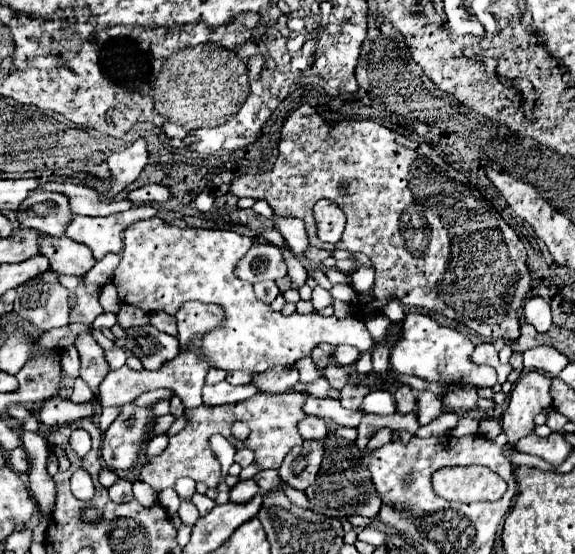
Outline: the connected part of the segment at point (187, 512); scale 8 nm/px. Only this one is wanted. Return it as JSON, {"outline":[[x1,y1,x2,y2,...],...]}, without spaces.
{"outline":[[183,500,177,514,181,518,181,522,185,522,185,524,195,524,199,518,199,512,191,500]]}

